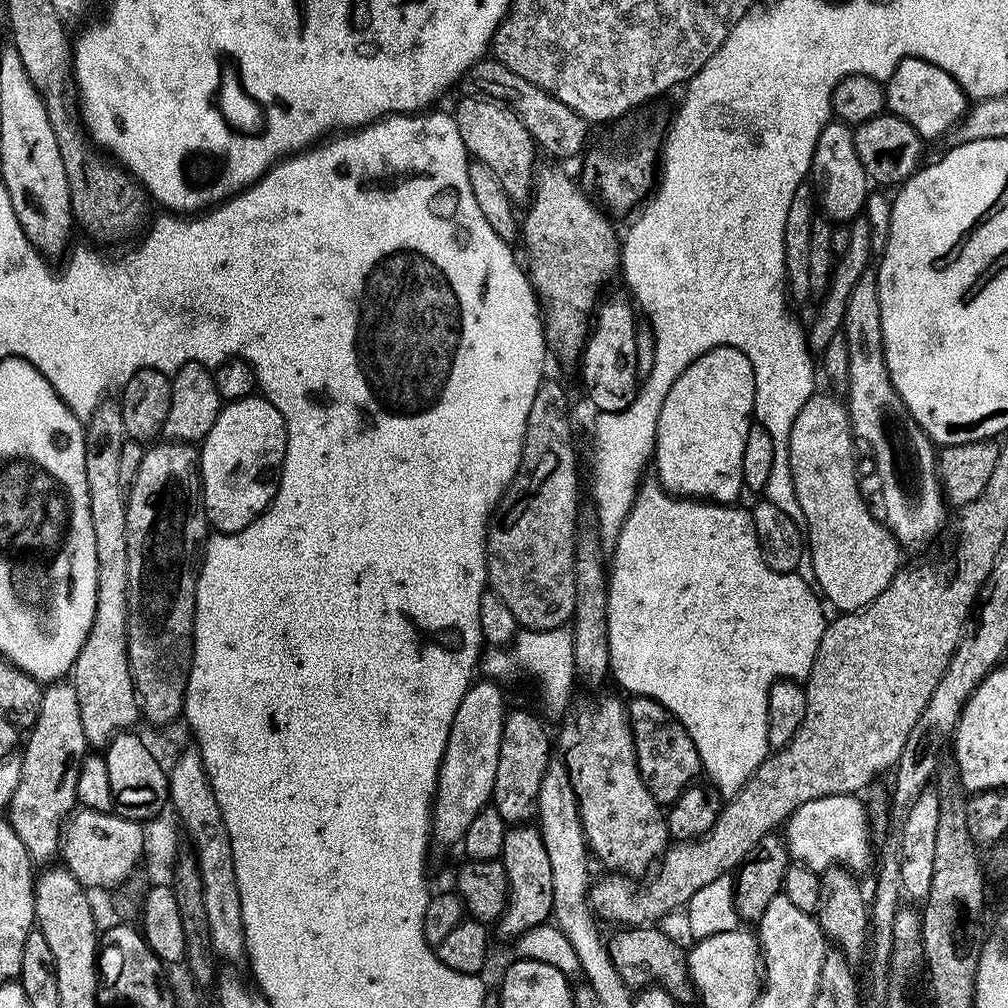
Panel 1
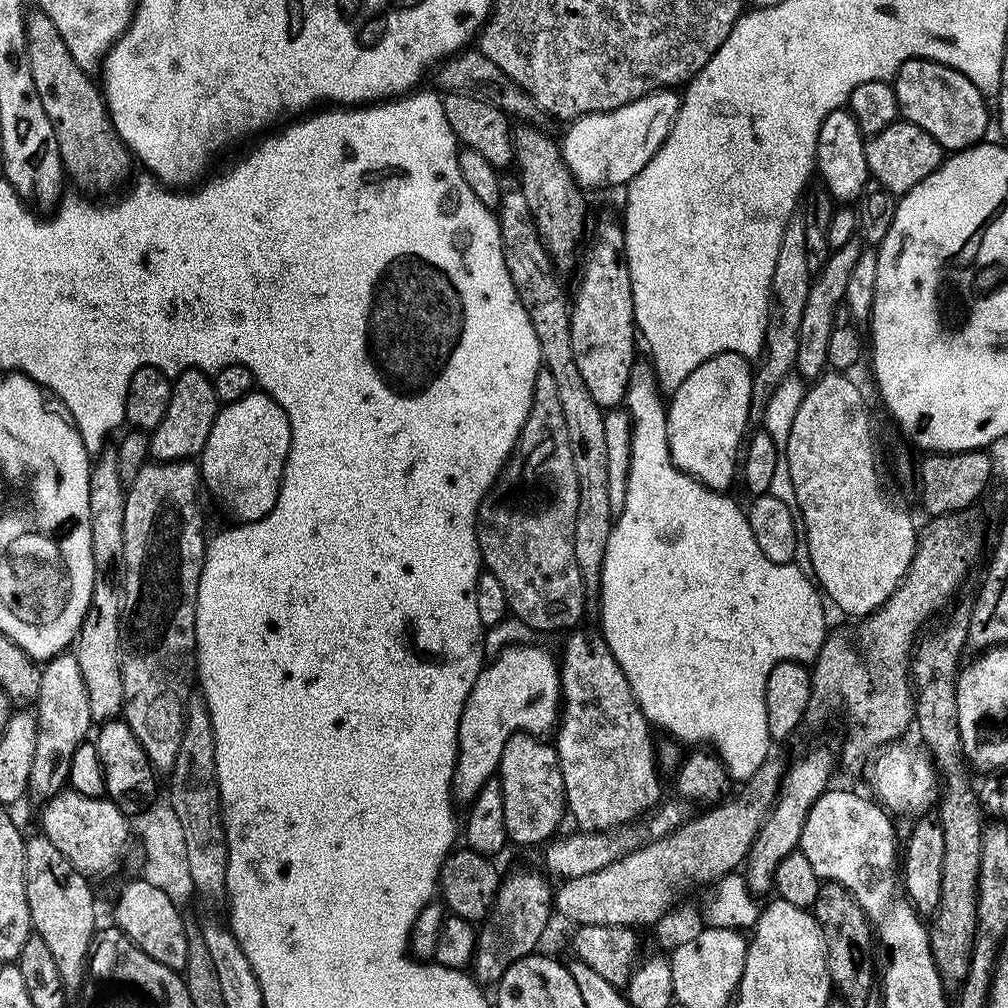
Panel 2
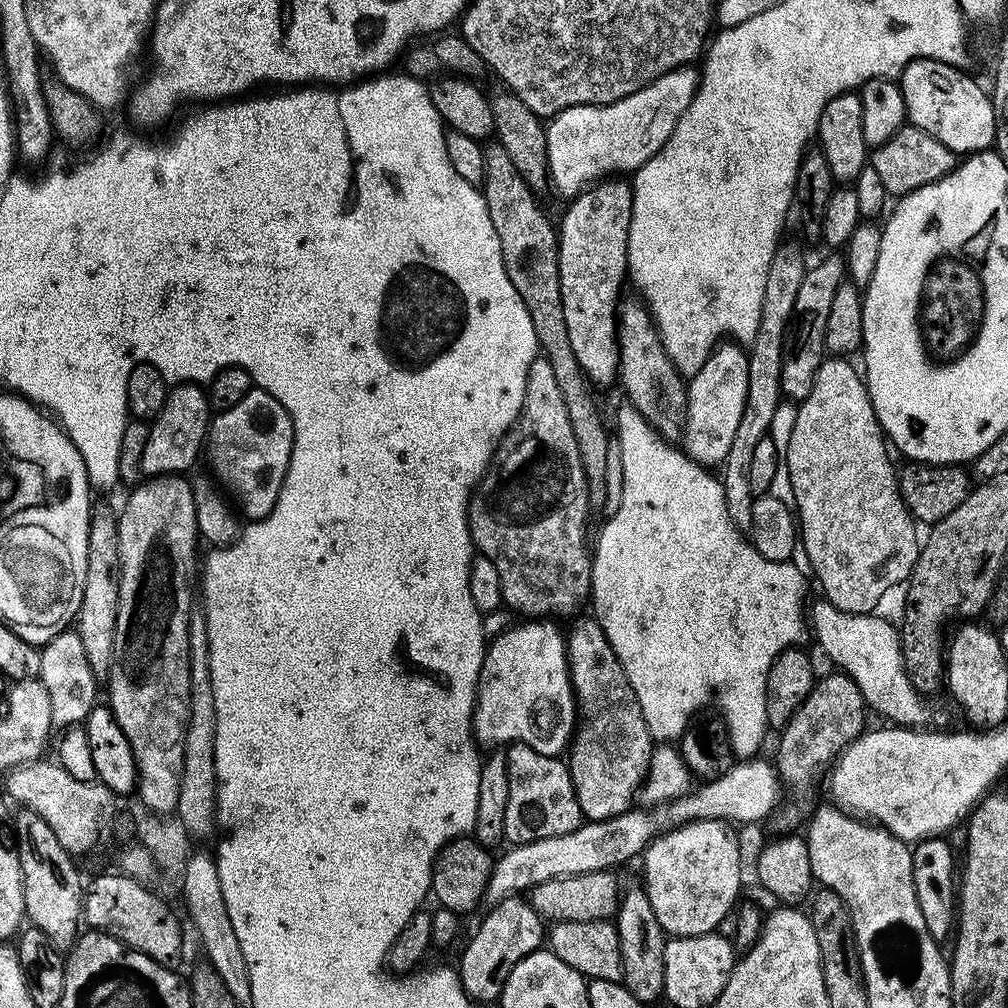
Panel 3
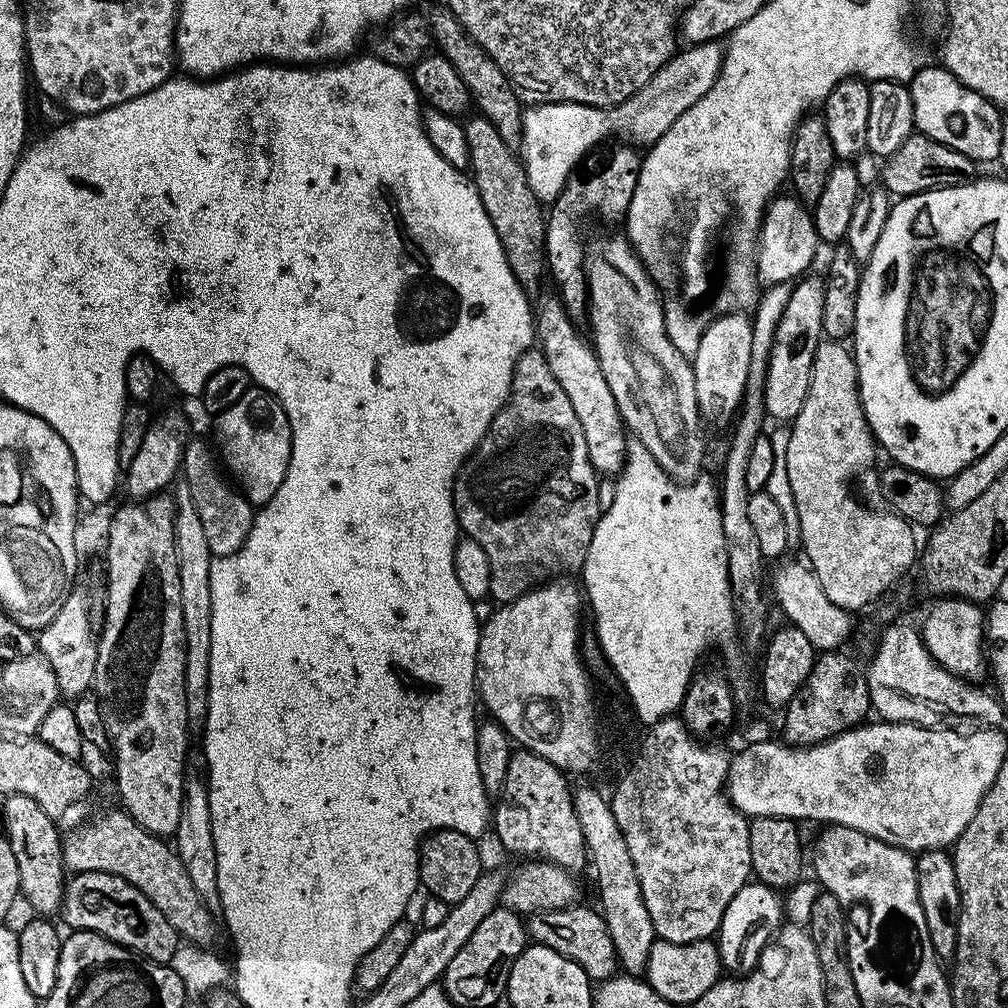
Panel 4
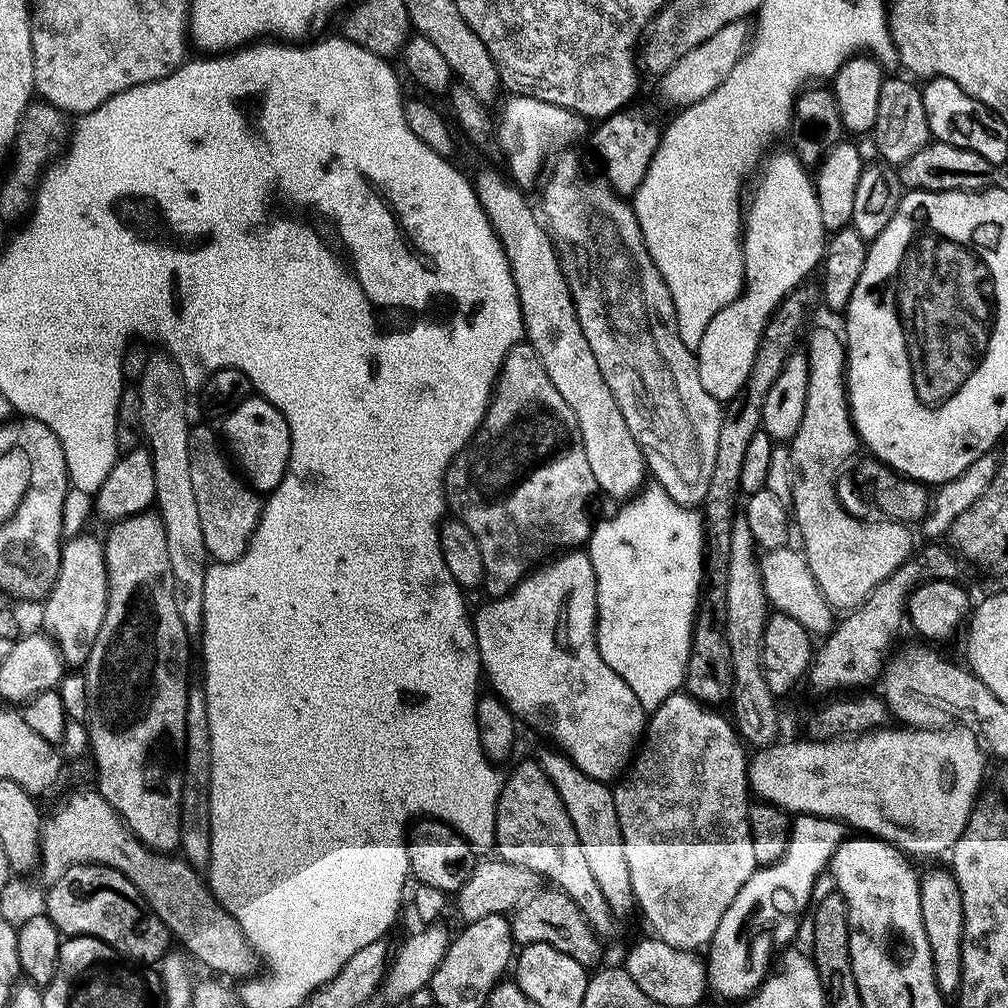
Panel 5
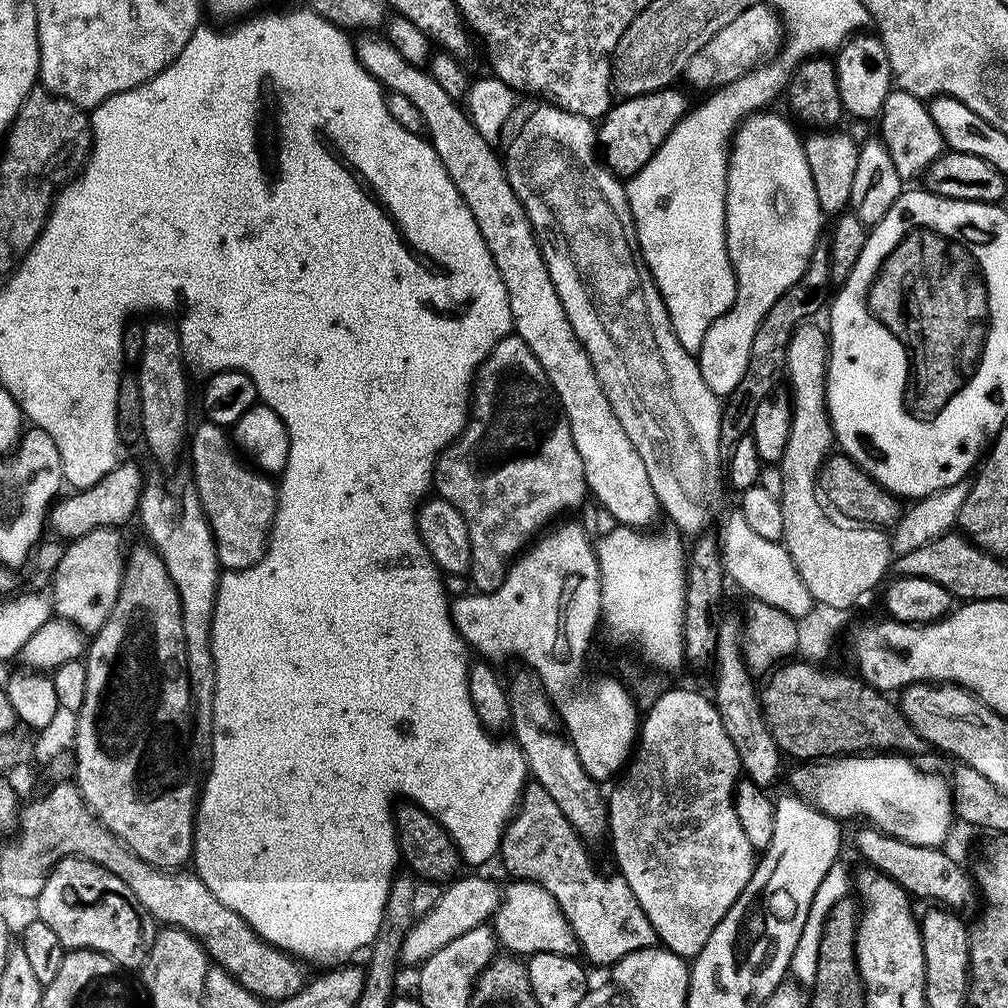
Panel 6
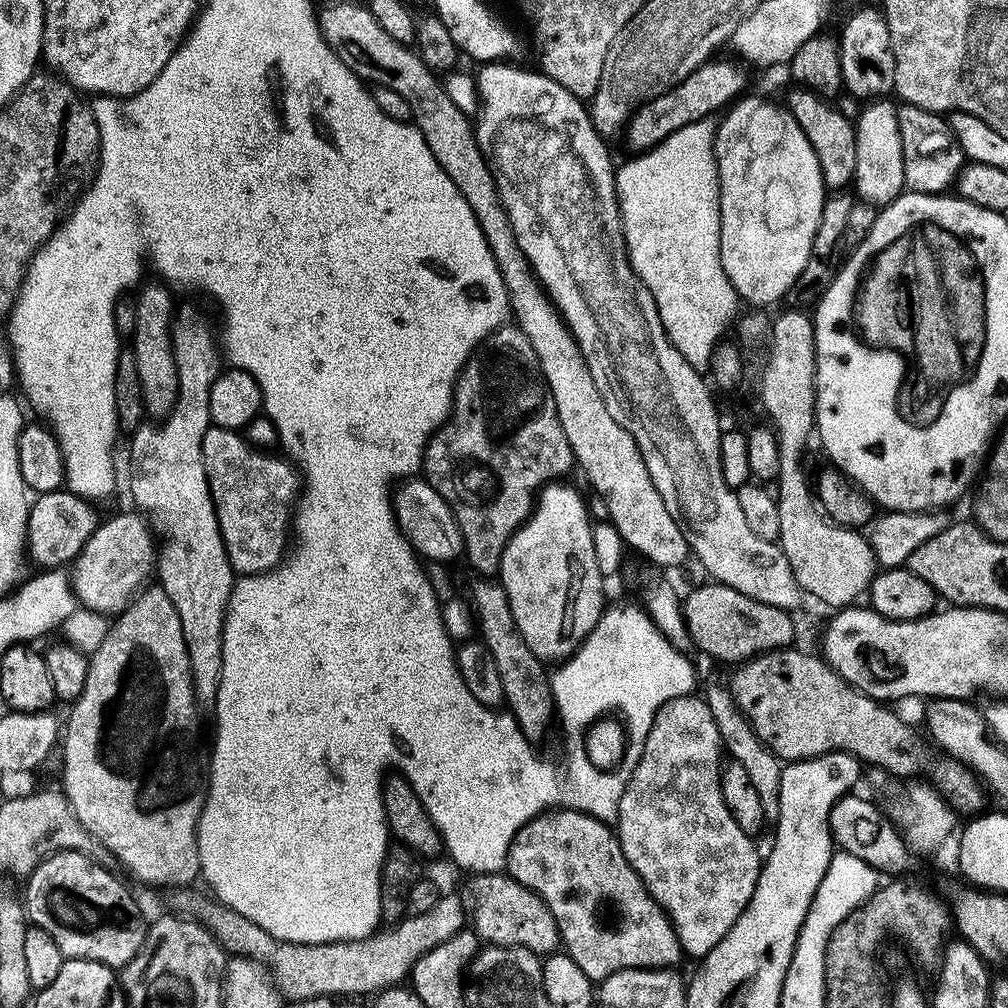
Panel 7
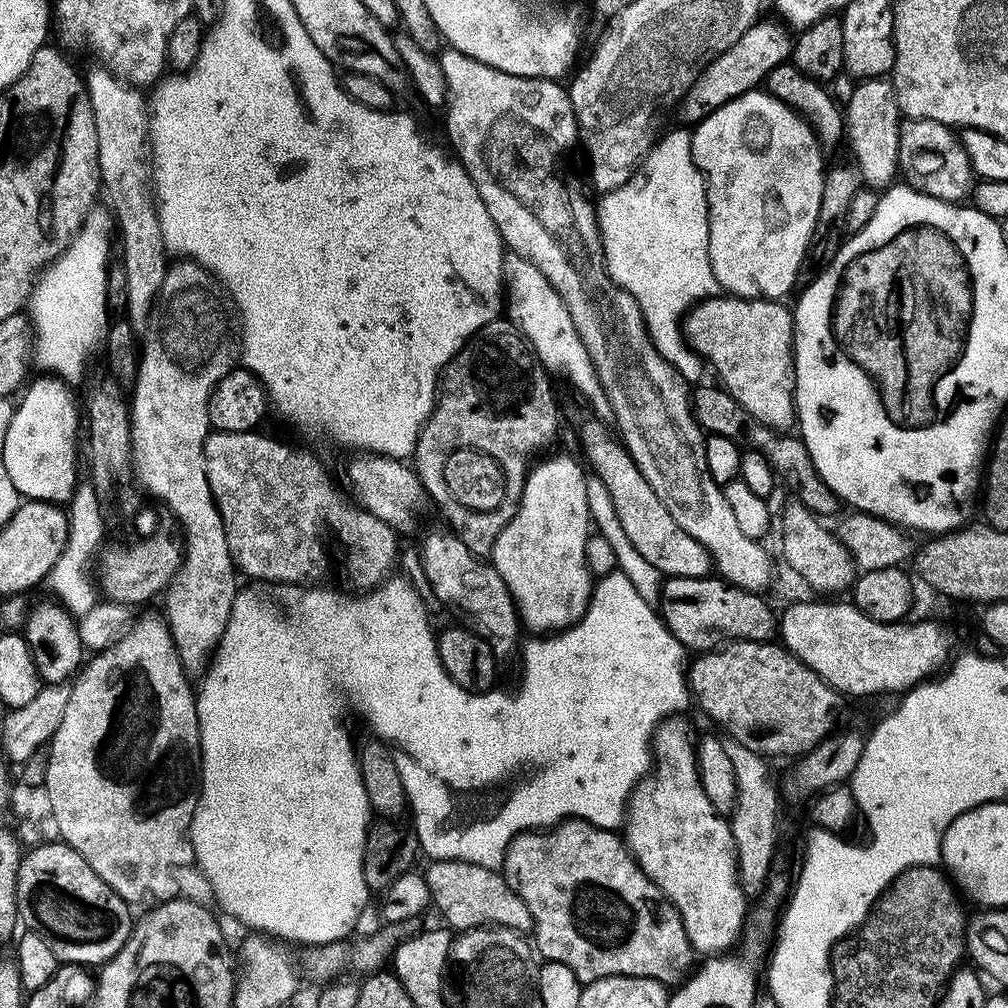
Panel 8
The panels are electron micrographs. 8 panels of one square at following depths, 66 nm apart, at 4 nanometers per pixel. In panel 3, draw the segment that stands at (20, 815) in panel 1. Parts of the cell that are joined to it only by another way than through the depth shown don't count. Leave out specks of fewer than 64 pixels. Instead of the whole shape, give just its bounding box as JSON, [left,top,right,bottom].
[40,630,98,726]

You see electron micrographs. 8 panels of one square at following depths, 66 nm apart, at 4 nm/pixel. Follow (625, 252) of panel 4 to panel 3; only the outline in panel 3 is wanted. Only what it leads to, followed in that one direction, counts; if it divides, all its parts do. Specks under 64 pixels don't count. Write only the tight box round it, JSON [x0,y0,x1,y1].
[618,303,688,442]

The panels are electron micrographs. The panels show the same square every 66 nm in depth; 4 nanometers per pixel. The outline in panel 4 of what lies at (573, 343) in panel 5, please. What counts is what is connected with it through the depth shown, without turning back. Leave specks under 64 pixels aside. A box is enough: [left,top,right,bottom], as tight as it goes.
[535,295,629,478]

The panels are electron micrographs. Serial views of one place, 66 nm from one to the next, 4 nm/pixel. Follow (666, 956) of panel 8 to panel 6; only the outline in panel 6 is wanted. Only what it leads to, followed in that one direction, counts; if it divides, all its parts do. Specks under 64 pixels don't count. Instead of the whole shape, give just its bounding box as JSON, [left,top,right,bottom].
[498,782,656,966]

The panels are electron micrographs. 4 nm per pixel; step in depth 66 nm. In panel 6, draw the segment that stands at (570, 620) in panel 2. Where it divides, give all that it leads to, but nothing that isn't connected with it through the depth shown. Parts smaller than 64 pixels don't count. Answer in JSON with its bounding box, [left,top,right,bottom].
[432,334,589,594]

